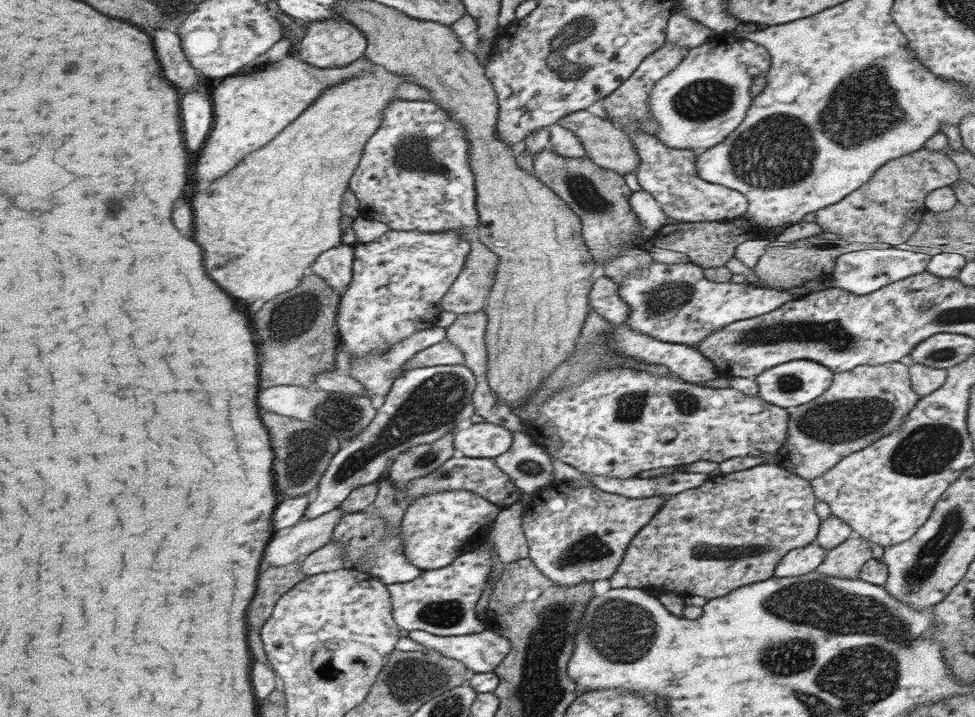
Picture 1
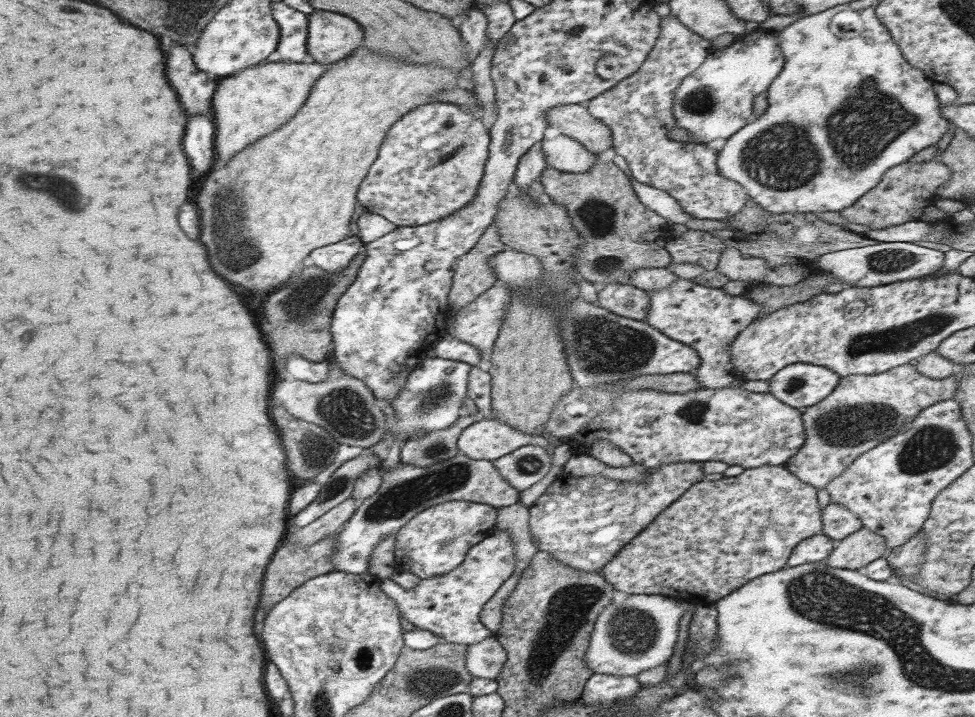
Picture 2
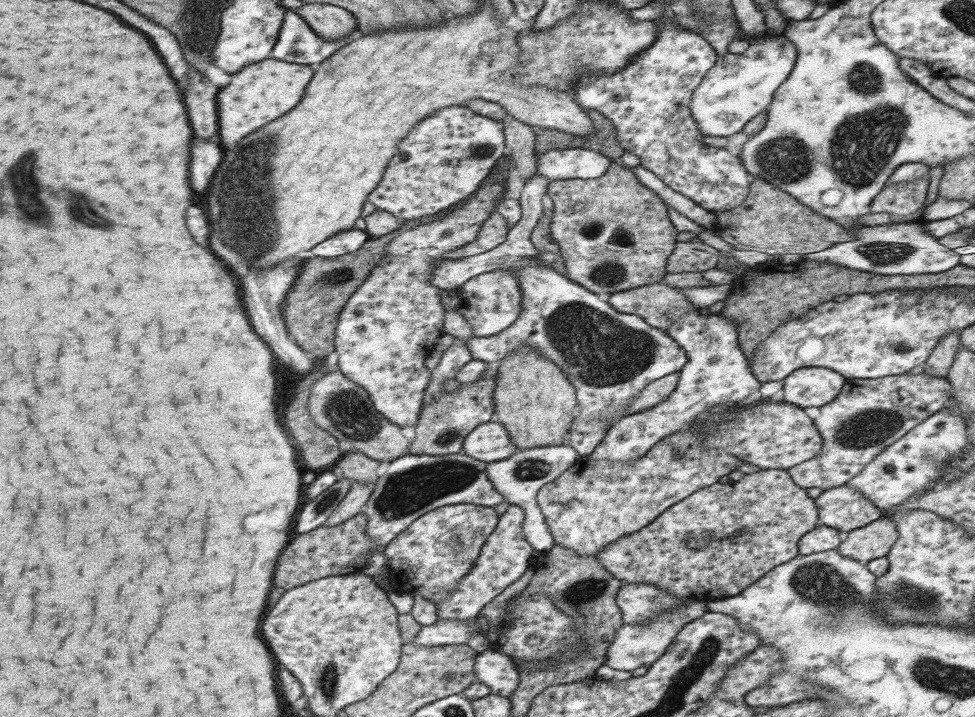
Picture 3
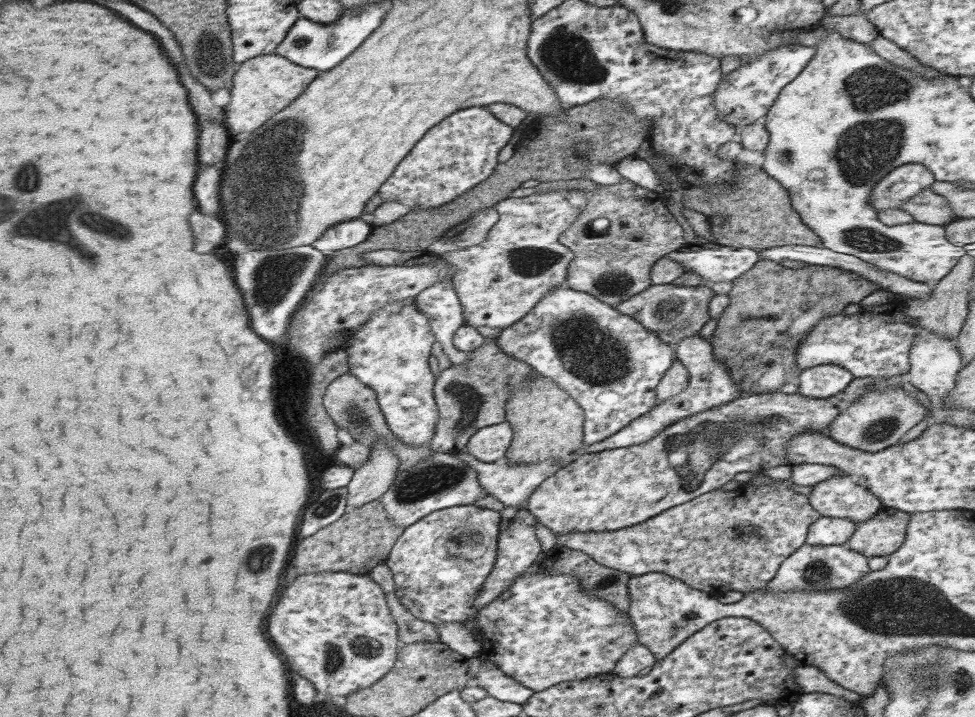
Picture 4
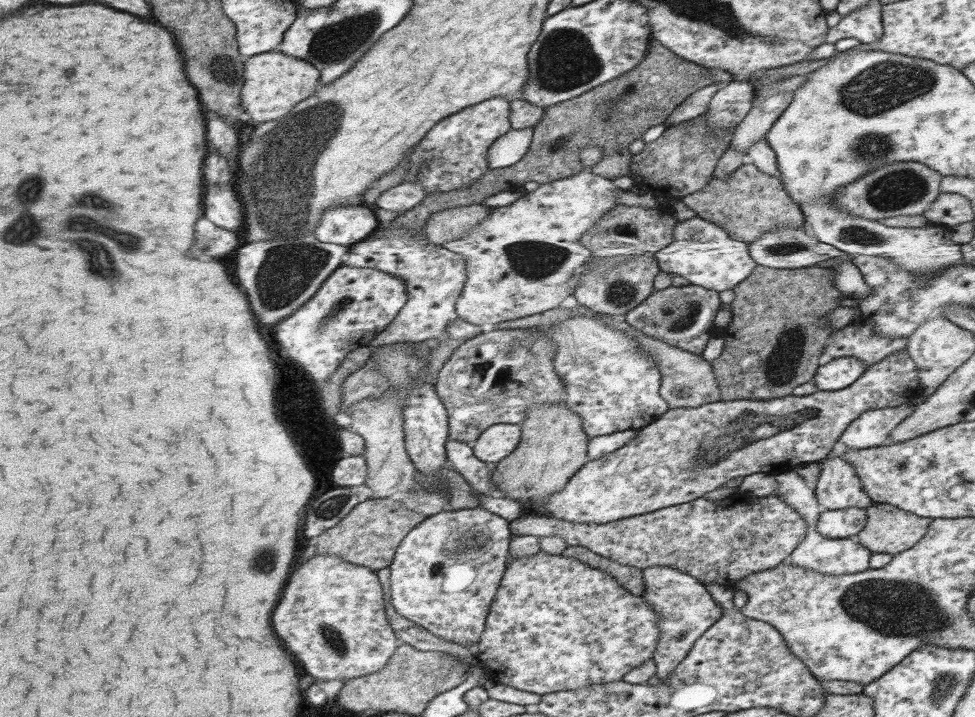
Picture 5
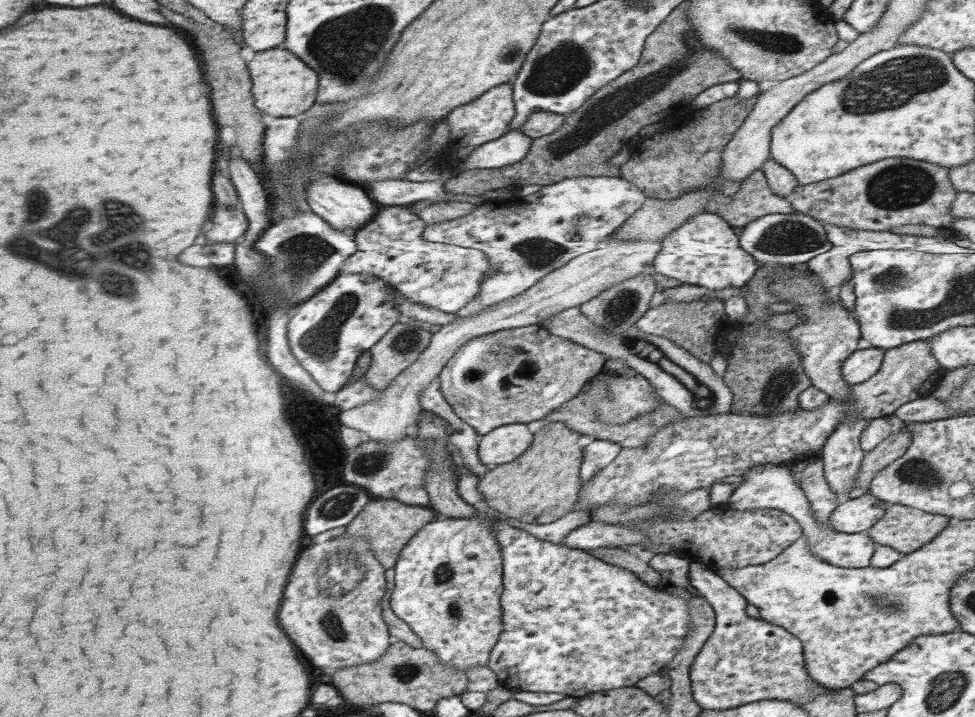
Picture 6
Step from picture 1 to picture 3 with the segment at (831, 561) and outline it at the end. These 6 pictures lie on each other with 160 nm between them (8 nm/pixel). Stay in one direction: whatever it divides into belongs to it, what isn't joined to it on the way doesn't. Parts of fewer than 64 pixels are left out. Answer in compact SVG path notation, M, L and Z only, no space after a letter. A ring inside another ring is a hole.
M881 516L860 529L853 529L842 535L842 541L835 550L843 558L867 564L875 558L885 557L898 537L899 532L892 520Z

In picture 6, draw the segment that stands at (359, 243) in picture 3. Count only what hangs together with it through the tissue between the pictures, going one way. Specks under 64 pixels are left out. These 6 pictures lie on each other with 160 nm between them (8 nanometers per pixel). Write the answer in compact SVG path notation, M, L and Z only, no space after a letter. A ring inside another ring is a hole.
M330 176L315 177L309 183L305 200L315 215L321 216L336 229L345 232L354 233L362 229L380 211L377 202L369 198L361 186Z

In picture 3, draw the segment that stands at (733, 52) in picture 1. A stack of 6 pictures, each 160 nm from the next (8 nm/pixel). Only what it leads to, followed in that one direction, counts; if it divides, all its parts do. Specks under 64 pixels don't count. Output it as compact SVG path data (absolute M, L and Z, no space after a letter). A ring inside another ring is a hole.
M783 34L764 44L750 41L749 47L739 54L717 56L715 64L690 98L690 113L698 129L705 136L731 136L760 112L768 110L774 90L787 79L795 64L797 49Z

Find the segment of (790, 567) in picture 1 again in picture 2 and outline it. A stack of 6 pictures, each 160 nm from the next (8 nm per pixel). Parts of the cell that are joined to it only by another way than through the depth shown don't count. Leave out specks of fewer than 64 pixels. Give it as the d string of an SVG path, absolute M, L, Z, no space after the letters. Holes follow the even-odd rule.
M823 533L804 538L803 541L795 546L792 555L788 558L787 565L789 567L803 566L825 560L832 553L836 543L836 541Z

